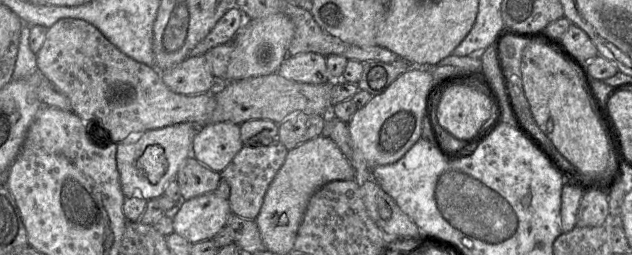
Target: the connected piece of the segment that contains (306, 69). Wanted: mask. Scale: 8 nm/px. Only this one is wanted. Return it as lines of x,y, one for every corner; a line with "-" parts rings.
318,53
287,56
277,73
282,77
307,84
324,84
332,78
326,68
326,57

